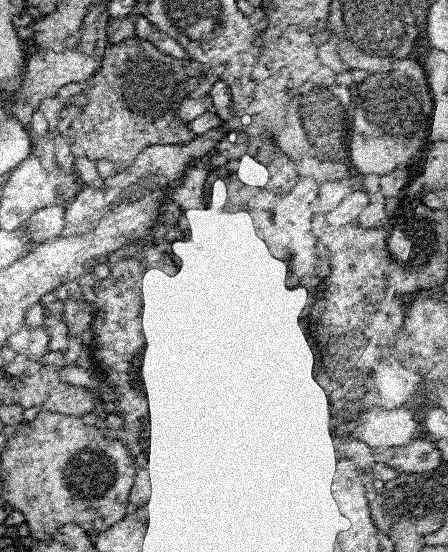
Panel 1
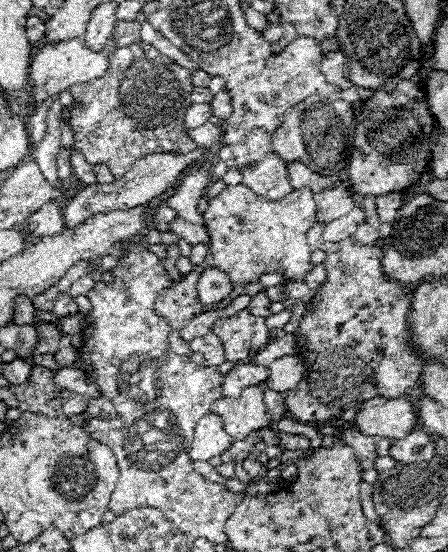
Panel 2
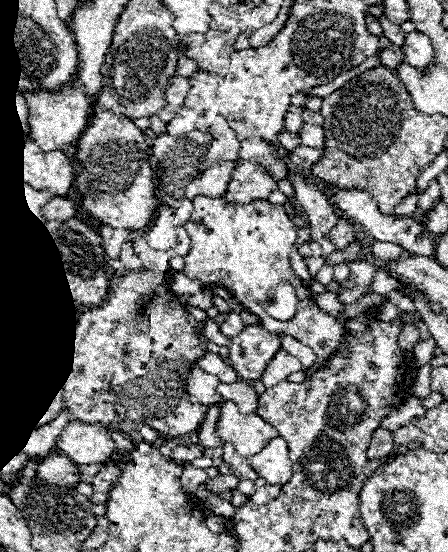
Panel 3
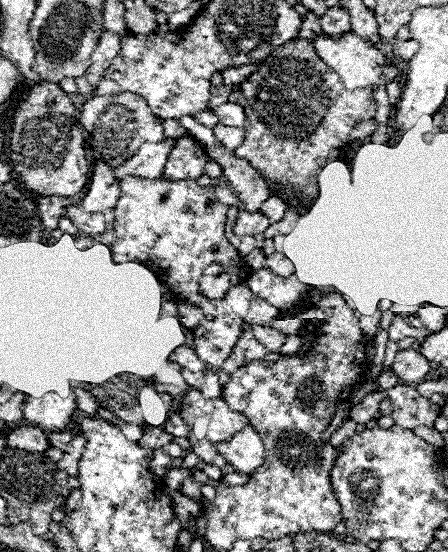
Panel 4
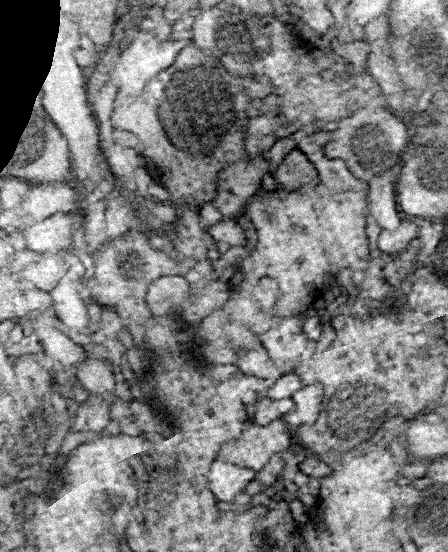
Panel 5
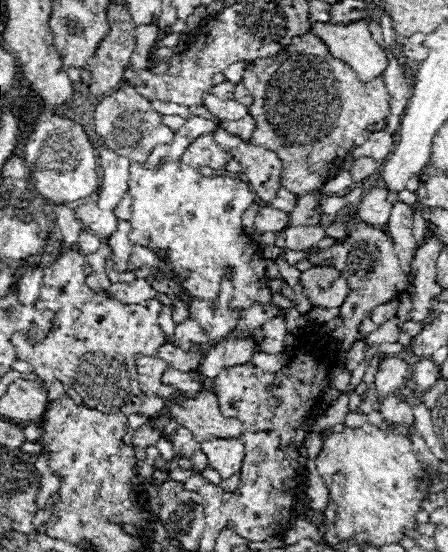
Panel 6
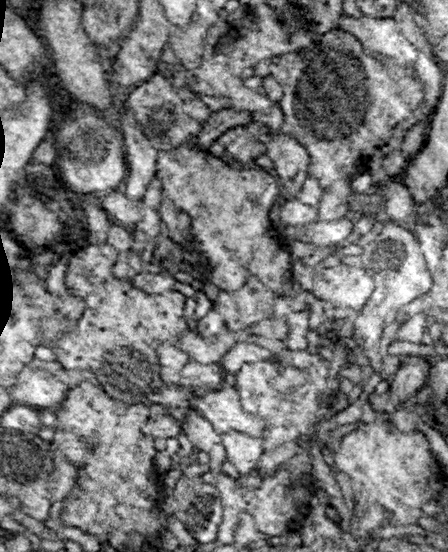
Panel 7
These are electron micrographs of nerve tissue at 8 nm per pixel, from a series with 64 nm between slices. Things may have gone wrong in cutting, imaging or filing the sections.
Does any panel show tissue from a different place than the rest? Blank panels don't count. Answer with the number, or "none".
none

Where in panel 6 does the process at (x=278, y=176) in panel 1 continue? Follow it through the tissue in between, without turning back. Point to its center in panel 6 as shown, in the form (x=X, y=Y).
(x=204, y=153)

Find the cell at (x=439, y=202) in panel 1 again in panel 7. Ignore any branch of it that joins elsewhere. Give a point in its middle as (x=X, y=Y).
(x=47, y=154)

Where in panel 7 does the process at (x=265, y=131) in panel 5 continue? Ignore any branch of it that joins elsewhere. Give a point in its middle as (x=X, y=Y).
(x=242, y=98)

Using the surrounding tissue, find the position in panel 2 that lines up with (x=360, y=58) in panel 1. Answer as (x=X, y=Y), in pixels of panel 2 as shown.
(x=364, y=77)

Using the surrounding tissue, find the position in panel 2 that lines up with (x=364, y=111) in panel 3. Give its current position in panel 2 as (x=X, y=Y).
(x=152, y=83)

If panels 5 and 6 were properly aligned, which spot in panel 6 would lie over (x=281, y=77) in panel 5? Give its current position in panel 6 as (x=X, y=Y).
(x=221, y=63)

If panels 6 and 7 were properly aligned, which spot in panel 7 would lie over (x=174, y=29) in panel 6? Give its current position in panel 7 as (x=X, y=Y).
(x=207, y=21)

